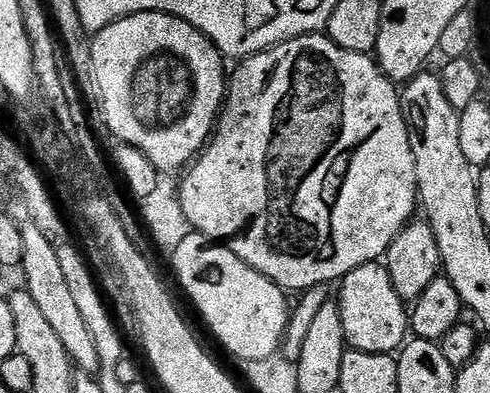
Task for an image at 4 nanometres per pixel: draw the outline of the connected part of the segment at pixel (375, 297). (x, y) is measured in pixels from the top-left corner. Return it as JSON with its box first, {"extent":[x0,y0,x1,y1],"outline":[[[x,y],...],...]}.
{"extent":[337,261,409,354],"outline":[[[382,261],[359,265],[340,281],[339,288],[337,303],[350,349],[365,354],[392,354],[406,343],[409,312],[404,299],[393,288],[391,273]]]}

